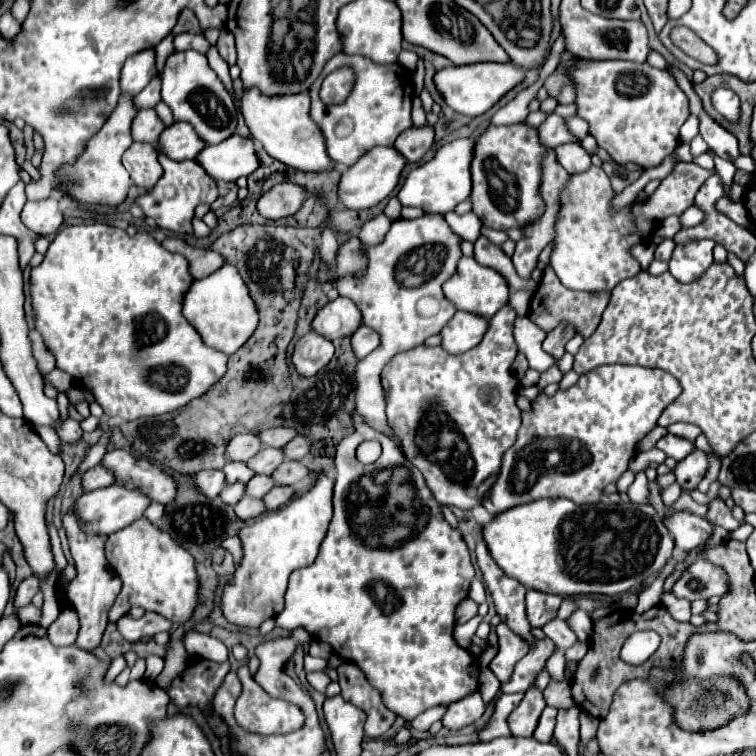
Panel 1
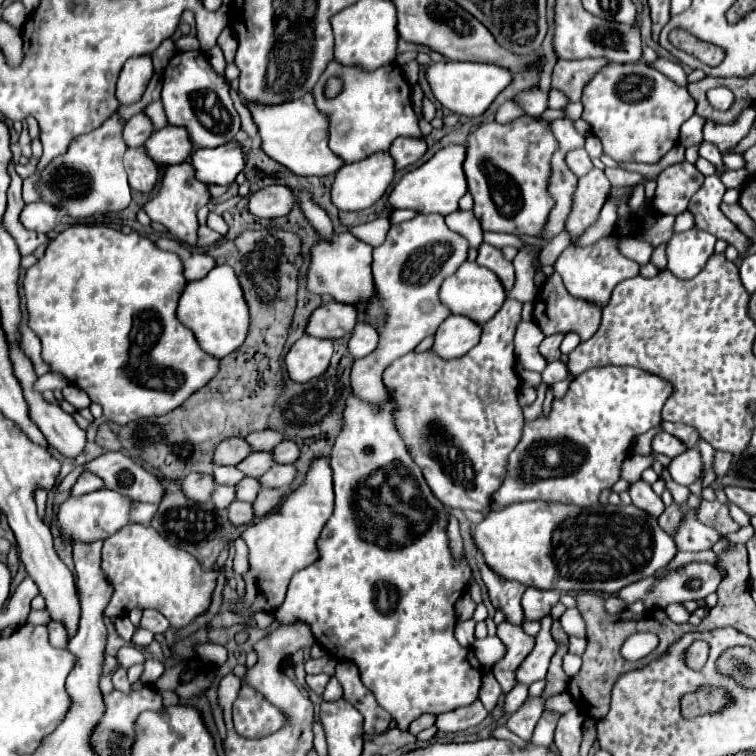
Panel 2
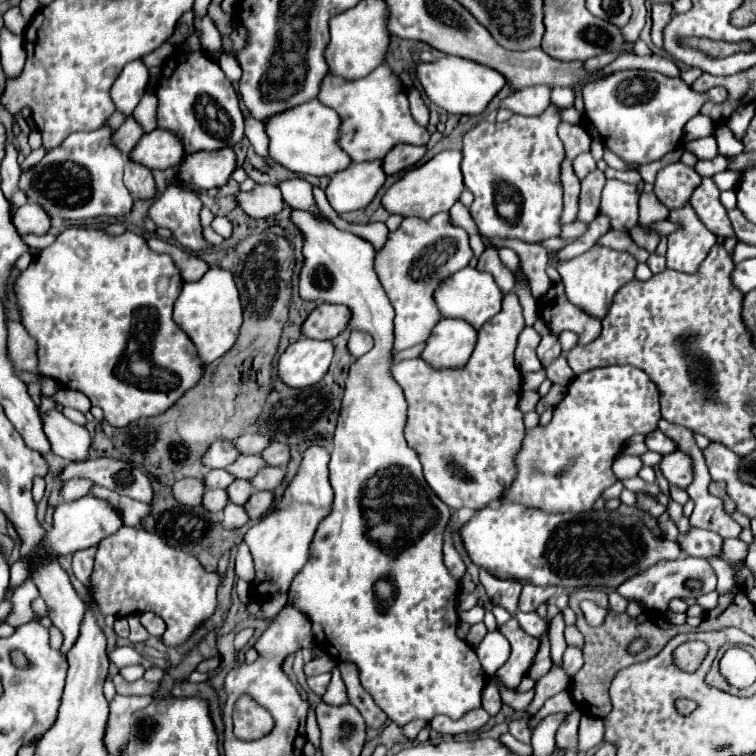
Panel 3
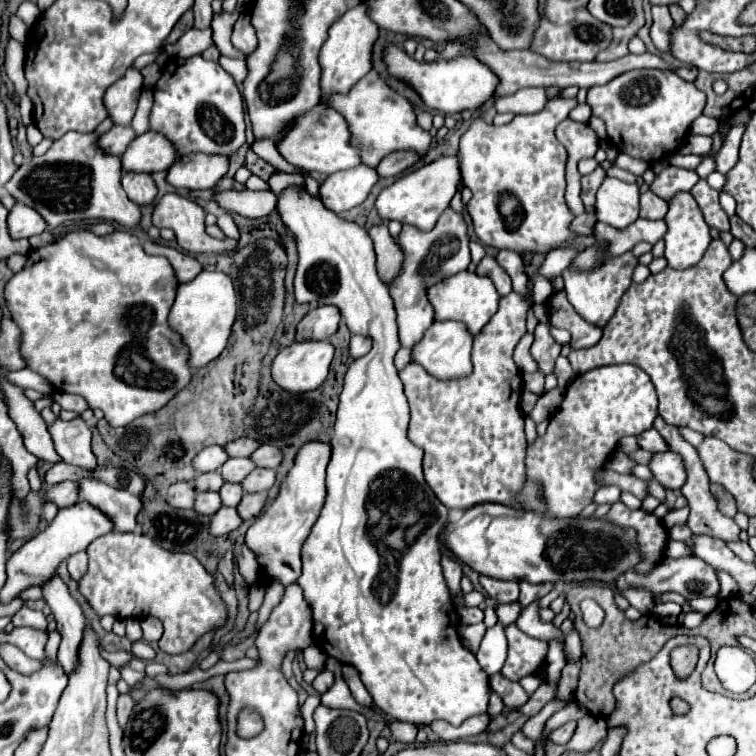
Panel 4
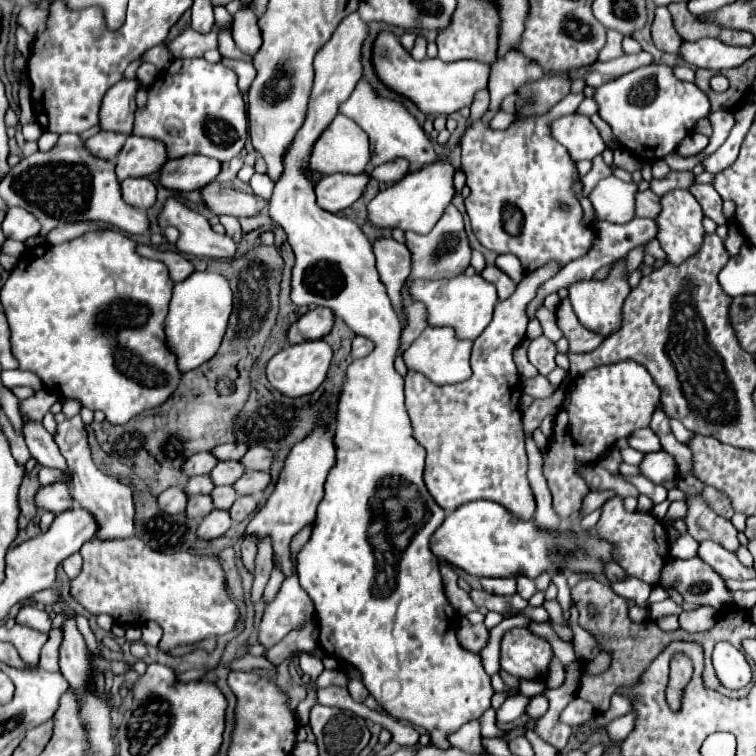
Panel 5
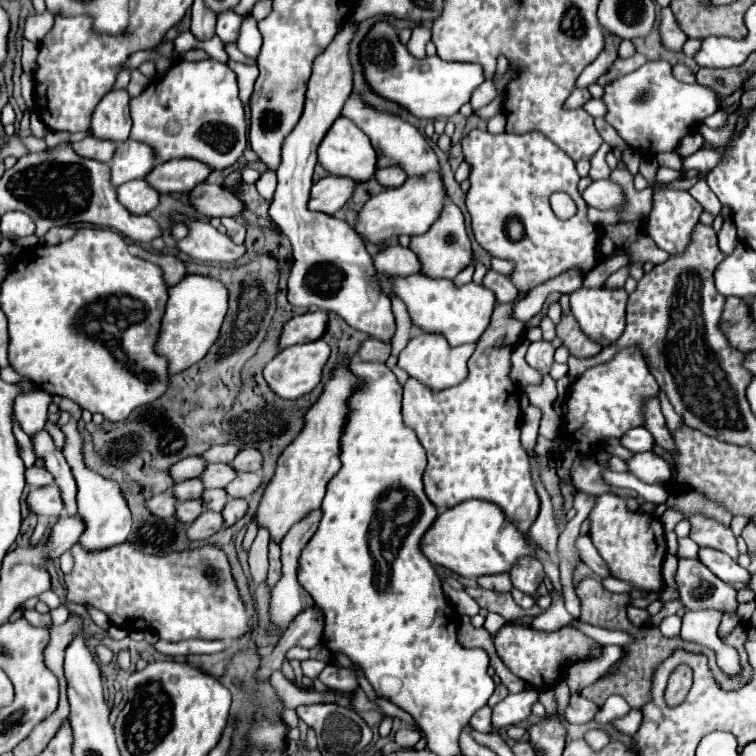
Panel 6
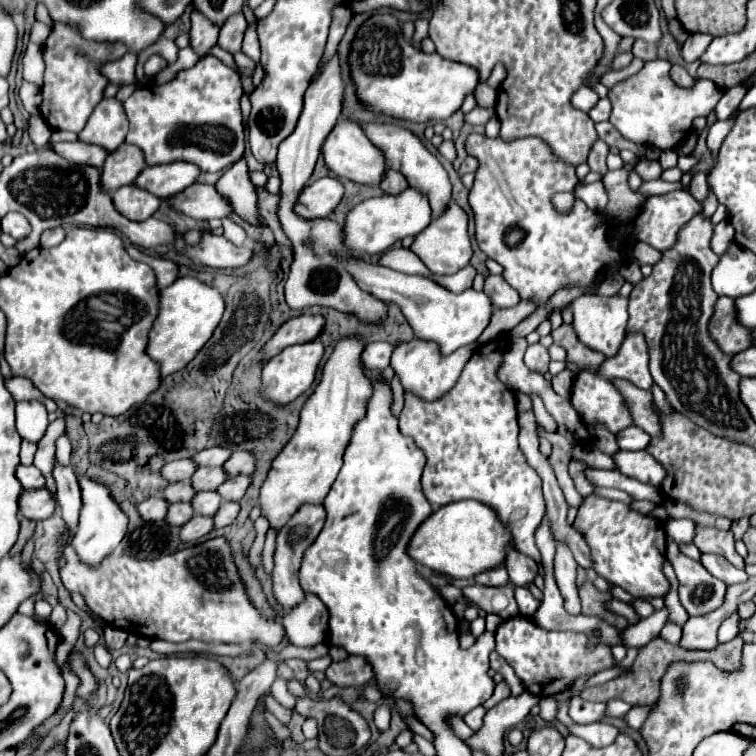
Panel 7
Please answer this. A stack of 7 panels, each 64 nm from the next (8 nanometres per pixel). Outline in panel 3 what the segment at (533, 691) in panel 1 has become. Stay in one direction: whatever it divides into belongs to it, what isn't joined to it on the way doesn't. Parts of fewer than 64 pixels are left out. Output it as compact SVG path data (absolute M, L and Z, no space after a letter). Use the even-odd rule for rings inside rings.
M522 716L522 718L510 720L510 722L508 722L508 732L510 732L512 736L516 736L520 742L526 742L526 744L528 744L530 734L532 734L532 730L530 730L530 720L532 720L532 716Z

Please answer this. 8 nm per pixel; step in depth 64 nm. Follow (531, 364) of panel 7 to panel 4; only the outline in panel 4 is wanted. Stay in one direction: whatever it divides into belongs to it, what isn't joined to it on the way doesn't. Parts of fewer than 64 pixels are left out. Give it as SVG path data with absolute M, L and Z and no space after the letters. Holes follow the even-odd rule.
M540 322L536 326L534 336L536 336L536 340L532 344L532 356L538 362L538 368L544 374L550 374L552 368L554 368L554 360L558 358L562 346L552 338L552 334L550 334L550 330L548 330L548 326L544 322Z

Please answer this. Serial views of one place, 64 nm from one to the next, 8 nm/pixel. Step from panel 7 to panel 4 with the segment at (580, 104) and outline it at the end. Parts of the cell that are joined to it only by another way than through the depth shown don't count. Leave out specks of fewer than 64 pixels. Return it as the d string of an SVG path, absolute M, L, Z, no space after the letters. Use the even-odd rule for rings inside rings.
M554 98L548 100L544 110L514 116L504 126L486 124L482 117L477 117L462 134L458 151L460 172L464 186L474 194L466 208L472 216L474 230L484 244L516 252L550 252L558 246L570 246L568 240L574 238L574 234L568 228L572 214L564 200L566 148L556 140L554 130L574 106L576 100ZM502 194L516 196L522 206L524 218L516 228L506 226L506 220L498 210Z

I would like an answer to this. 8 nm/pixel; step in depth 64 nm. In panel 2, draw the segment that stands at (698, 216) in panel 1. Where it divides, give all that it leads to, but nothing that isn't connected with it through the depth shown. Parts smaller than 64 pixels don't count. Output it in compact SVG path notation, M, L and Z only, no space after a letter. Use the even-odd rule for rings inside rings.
M686 210L686 212L682 212L682 214L676 216L674 232L686 232L686 230L690 230L690 228L694 228L694 216L692 216L690 210Z

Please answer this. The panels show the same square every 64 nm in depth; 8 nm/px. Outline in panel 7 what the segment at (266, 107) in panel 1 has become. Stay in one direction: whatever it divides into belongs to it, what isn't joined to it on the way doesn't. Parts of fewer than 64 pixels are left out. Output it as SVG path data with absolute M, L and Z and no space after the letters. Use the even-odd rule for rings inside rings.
M338 120L338 124L332 128L332 132L328 134L324 146L322 146L322 156L326 166L340 178L348 178L352 182L358 184L370 184L370 186L378 186L380 184L380 176L384 176L384 154L378 152L374 148L374 144L366 138L366 134L362 132L362 128L352 122L352 120Z

